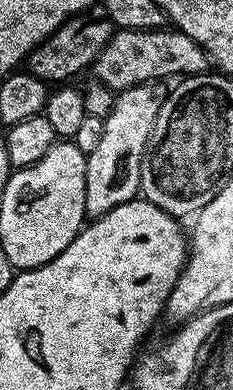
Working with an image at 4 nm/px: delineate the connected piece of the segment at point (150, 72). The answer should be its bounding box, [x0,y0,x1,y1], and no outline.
[93,29,211,93]

